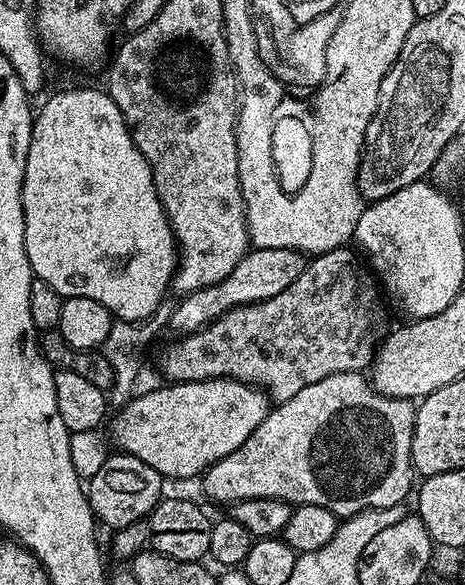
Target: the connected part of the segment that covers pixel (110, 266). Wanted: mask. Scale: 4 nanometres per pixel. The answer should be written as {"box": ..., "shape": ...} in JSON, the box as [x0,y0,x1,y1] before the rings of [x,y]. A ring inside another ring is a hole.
{"box":[22,88,180,320],"shape":[[[70,88],[67,92],[58,92],[50,96],[42,104],[42,109],[37,109],[33,117],[34,125],[30,135],[28,146],[28,158],[24,166],[24,182],[22,183],[22,209],[24,210],[24,246],[28,254],[30,268],[37,279],[48,282],[52,290],[56,290],[63,298],[67,296],[79,296],[80,298],[92,298],[100,302],[110,315],[119,320],[146,320],[154,312],[163,307],[162,299],[172,288],[174,273],[178,271],[178,258],[180,249],[174,232],[166,220],[166,211],[162,209],[162,203],[158,201],[158,191],[154,186],[154,175],[150,164],[130,137],[130,127],[126,125],[124,114],[120,114],[120,108],[116,102],[112,102],[109,92],[98,88]]]}

